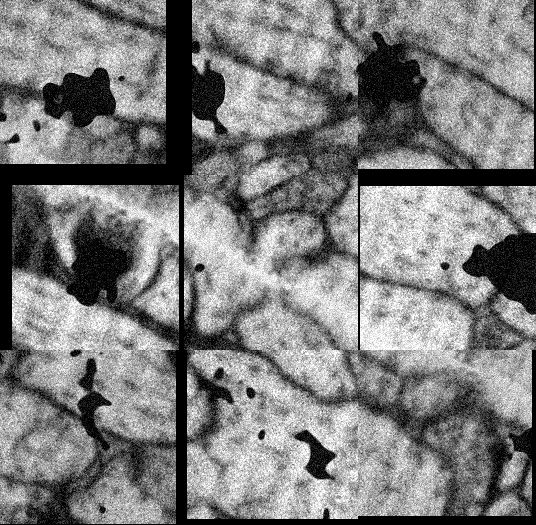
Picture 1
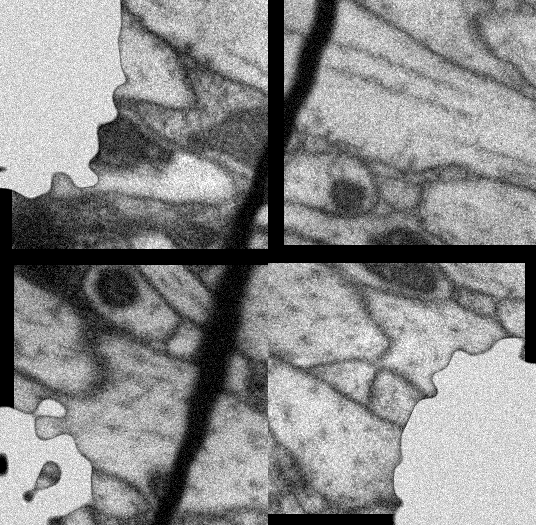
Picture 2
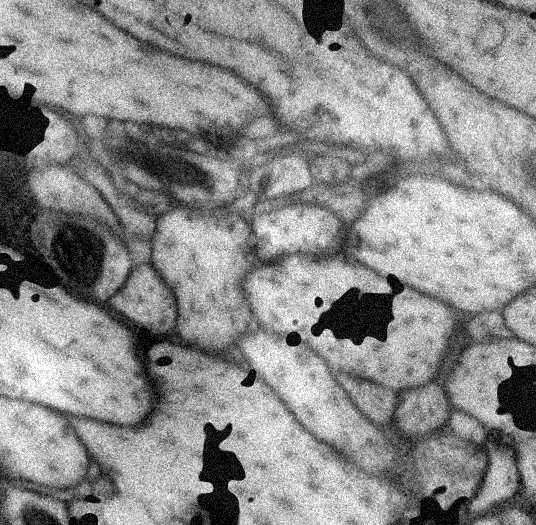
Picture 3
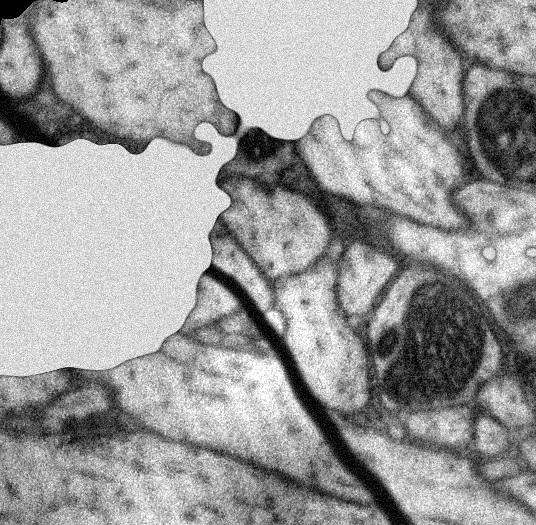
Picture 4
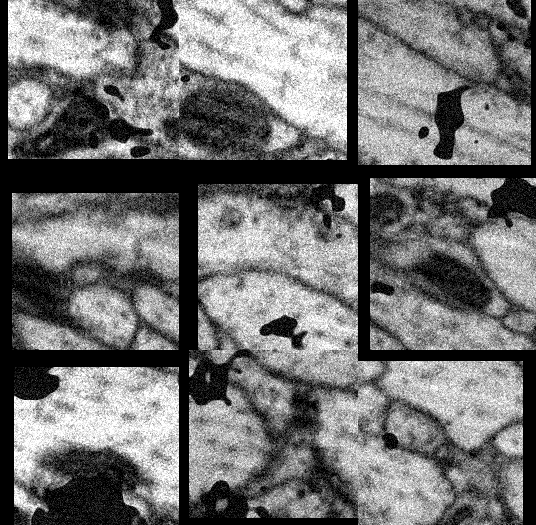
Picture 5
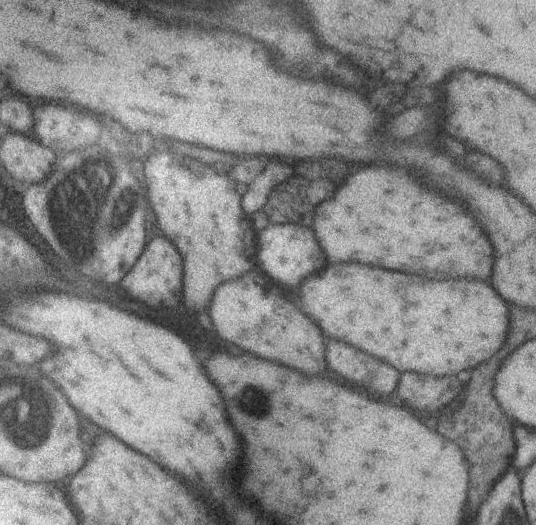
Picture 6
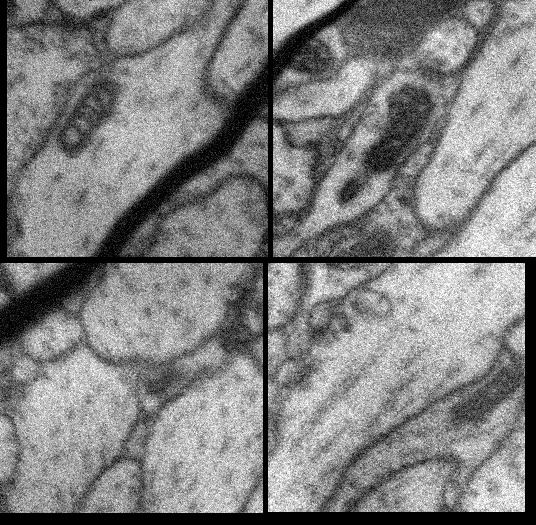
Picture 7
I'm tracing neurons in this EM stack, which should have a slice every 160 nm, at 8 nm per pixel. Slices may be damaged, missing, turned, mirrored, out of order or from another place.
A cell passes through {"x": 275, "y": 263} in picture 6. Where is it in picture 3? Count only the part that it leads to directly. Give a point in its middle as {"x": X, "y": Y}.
{"x": 309, "y": 230}

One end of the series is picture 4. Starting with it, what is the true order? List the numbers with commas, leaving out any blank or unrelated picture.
4, 6, 1, 3, 7, 2, 5

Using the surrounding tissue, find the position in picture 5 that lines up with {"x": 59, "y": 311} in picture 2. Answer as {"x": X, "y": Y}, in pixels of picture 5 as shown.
{"x": 36, "y": 319}

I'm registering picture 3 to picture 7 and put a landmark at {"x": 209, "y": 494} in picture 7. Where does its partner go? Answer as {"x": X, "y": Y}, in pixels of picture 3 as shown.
{"x": 525, "y": 243}

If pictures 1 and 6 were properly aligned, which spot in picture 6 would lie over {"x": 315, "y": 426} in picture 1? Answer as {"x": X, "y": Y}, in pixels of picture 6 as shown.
{"x": 299, "y": 428}

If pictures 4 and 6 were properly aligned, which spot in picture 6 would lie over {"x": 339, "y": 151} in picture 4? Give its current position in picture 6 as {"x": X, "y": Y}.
{"x": 193, "y": 386}

